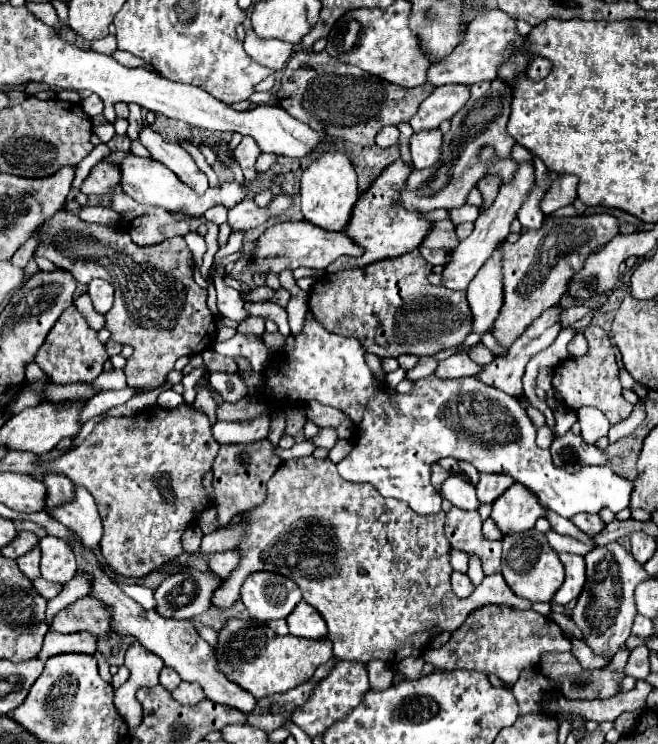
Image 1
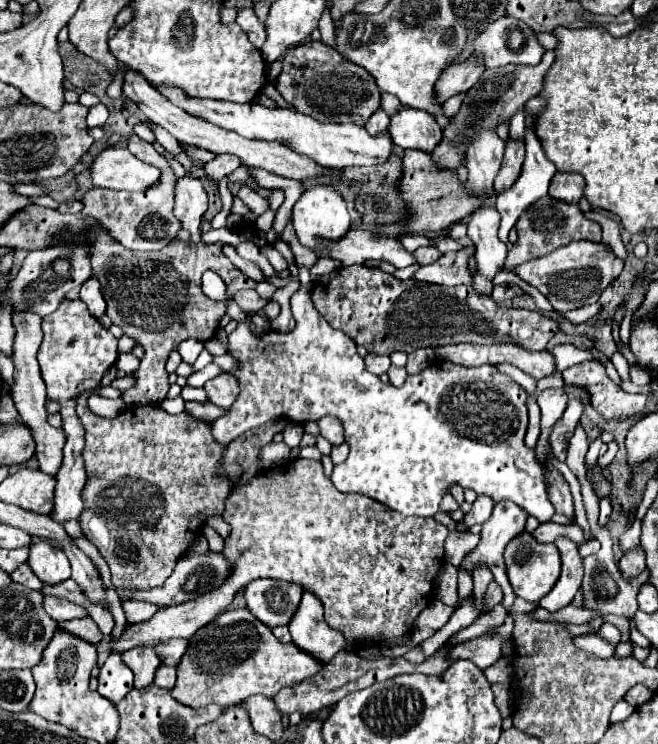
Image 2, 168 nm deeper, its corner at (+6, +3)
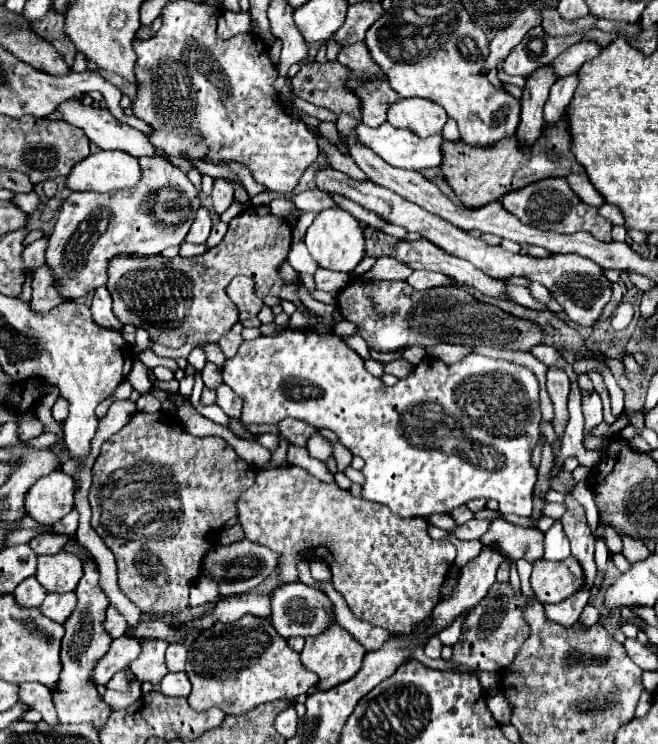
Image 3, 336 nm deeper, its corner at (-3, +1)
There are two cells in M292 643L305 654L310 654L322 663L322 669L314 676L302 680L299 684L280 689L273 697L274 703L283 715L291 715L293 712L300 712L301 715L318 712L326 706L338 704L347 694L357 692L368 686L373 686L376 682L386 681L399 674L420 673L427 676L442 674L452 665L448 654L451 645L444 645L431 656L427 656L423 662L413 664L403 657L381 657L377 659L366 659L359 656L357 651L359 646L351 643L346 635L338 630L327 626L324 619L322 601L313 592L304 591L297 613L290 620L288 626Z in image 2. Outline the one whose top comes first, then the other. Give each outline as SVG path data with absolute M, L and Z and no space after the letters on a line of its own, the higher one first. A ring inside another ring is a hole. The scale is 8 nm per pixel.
M304 591L297 613L288 626L292 643L318 662L331 662L339 652L357 653L359 646L351 643L346 635L327 626L322 601L313 592Z
M444 645L431 656L427 656L423 662L413 664L403 657L381 657L377 659L366 659L355 652L339 652L331 662L324 663L322 669L314 676L302 680L299 684L280 689L278 694L273 697L274 703L283 715L291 715L293 712L300 712L301 715L318 712L326 706L338 704L347 694L357 692L368 686L373 686L376 682L386 681L399 674L420 673L427 676L442 674L452 665L448 654L450 654L451 645Z

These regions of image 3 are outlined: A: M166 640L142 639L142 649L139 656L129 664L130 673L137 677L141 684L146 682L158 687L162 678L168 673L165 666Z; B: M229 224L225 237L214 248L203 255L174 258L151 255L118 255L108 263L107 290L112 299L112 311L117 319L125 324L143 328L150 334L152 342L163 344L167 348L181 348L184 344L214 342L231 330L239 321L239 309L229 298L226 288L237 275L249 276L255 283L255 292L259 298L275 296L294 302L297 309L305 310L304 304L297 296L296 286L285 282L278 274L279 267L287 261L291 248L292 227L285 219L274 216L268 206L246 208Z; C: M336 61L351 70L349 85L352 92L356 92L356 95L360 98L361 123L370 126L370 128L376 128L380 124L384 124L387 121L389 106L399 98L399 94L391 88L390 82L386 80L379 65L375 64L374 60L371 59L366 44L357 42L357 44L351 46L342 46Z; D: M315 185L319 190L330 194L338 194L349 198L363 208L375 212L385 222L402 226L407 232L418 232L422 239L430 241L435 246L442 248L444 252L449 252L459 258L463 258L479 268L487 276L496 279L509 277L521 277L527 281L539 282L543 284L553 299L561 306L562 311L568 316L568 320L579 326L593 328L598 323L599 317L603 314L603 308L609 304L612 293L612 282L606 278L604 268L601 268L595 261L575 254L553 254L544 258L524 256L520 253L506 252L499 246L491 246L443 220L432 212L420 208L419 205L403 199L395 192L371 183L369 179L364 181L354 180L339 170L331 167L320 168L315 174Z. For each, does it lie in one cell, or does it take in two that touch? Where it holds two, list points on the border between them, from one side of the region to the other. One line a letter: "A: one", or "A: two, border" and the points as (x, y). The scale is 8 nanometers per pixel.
A: one
B: one
C: one
D: one

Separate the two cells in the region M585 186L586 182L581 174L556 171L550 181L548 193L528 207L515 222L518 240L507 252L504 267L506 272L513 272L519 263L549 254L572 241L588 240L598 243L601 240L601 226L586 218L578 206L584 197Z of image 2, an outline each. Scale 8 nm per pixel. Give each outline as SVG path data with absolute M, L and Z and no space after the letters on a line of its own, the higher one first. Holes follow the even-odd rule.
M556 171L547 194L557 200L578 205L584 197L585 186L586 182L581 174Z
M549 194L542 195L542 198L528 207L520 215L515 225L518 240L507 252L504 270L508 273L513 272L514 267L519 266L519 263L549 254L550 251L557 250L561 246L567 246L572 241L588 240L598 243L602 236L601 226L586 218L578 205L557 200Z

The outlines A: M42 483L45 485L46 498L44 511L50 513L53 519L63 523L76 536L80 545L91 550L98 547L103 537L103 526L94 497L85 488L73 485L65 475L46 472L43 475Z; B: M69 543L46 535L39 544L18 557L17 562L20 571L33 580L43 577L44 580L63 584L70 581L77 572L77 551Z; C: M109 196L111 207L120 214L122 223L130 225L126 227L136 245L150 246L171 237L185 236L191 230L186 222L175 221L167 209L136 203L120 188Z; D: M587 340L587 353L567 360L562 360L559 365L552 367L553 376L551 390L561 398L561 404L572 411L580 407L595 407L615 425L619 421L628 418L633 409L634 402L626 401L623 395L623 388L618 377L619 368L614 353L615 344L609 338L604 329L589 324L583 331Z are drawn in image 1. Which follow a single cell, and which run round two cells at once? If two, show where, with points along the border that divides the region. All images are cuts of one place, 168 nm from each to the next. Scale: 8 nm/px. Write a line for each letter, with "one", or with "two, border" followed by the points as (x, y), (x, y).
A: two, border (75, 486), (74, 499), (53, 508), (49, 512)
B: two, border (39, 544), (40, 560), (38, 568), (41, 575)
C: one
D: one

